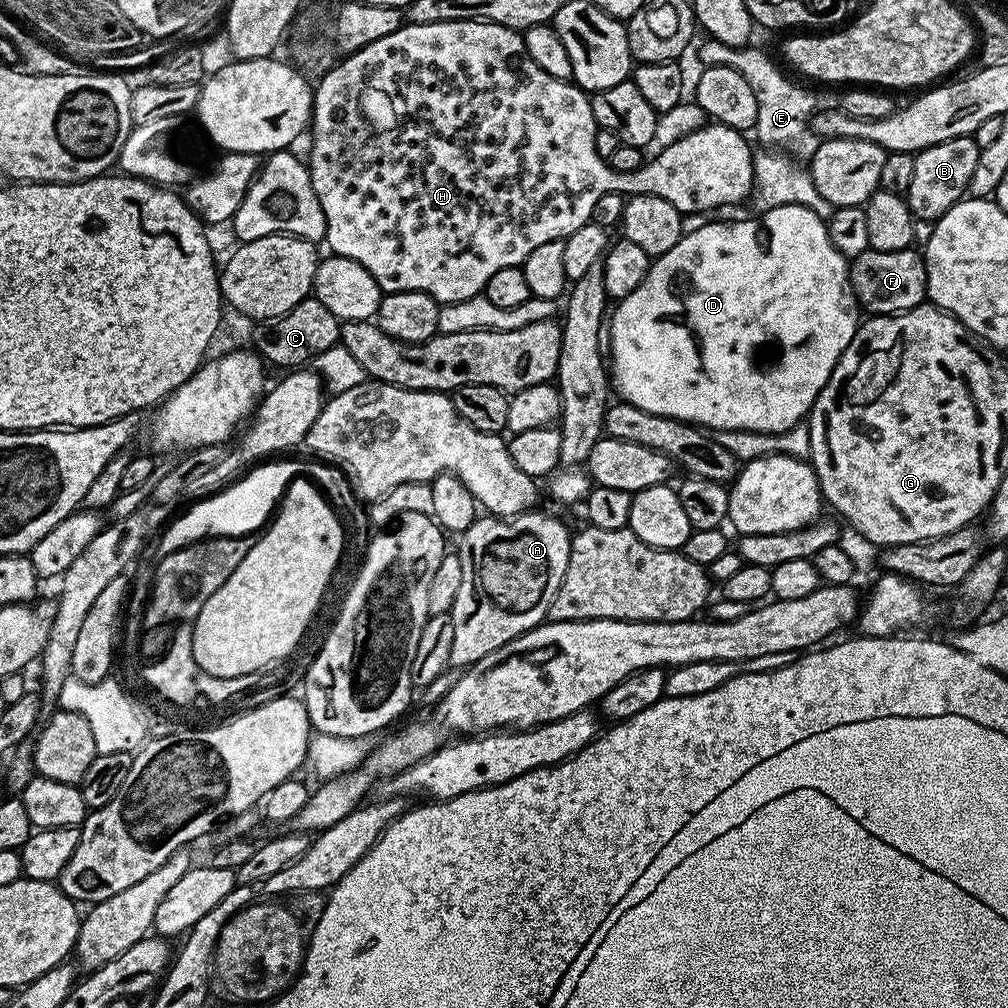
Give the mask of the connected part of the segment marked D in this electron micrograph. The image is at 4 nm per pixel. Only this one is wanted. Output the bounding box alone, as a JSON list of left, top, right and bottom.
[610,205,858,433]

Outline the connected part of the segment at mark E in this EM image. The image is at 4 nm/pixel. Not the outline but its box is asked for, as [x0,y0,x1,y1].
[698,38,823,162]

